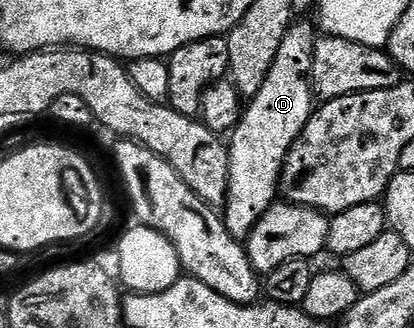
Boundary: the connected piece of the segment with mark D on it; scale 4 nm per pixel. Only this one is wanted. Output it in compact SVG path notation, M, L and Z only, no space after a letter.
M296 22L289 28L262 82L262 90L258 90L258 94L247 101L240 121L230 132L230 178L222 215L230 234L234 234L234 238L241 242L247 241L254 226L258 226L261 218L277 203L280 175L284 172L286 158L314 111L310 77L312 48L318 39L318 28L315 23L312 24Z

